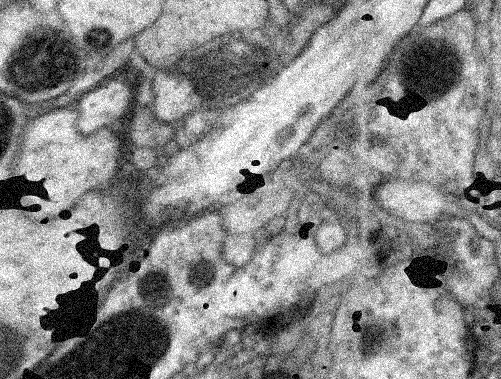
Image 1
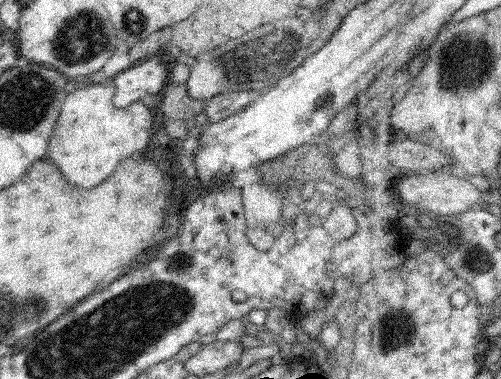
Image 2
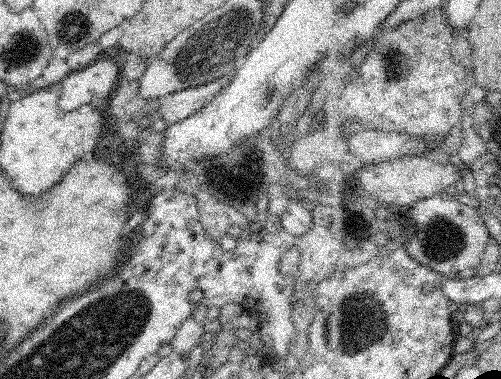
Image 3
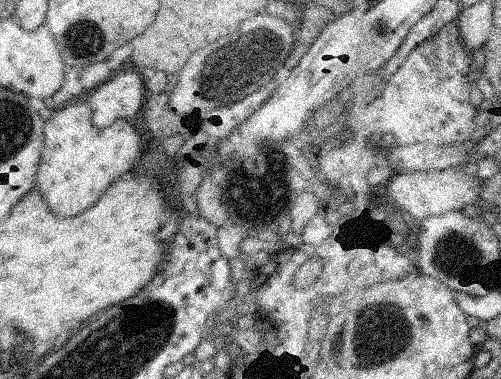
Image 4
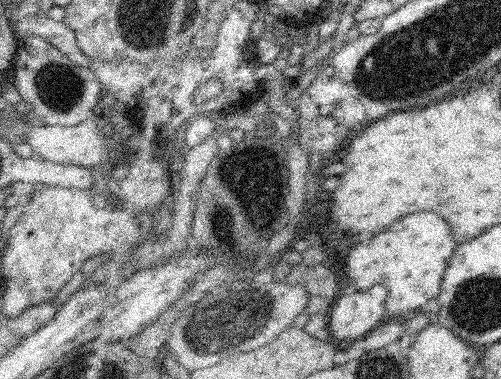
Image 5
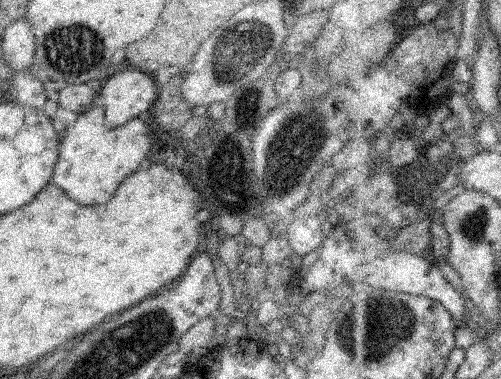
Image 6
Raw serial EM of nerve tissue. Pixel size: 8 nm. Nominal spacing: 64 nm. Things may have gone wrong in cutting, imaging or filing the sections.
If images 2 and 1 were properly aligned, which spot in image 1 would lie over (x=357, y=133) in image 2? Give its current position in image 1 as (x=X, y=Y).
(x=340, y=140)

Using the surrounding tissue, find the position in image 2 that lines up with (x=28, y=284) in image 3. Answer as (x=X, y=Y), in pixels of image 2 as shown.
(x=81, y=263)

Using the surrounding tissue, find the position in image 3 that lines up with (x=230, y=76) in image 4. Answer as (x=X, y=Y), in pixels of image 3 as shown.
(x=207, y=55)

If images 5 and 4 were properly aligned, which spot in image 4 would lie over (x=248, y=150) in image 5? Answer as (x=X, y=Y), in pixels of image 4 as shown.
(x=261, y=221)

